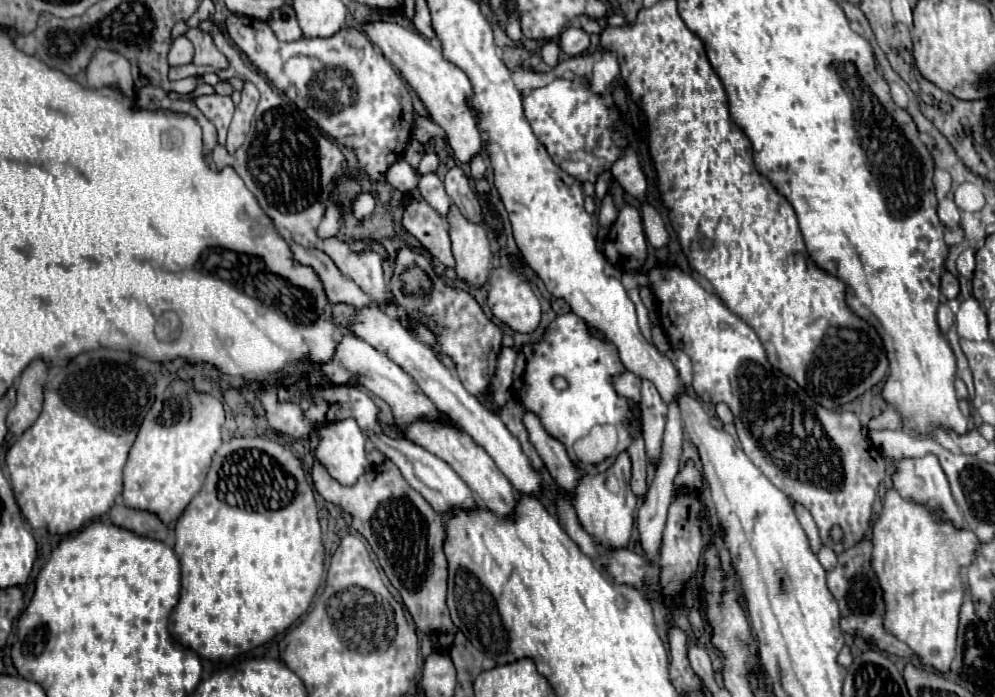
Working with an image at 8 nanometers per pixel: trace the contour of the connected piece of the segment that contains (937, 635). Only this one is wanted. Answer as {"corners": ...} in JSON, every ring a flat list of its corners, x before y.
{"corners":[[888,489,884,497,884,507,878,521,872,527,872,569,882,587,884,601,884,629,904,641,920,663,928,665,940,675,950,671,956,649,956,629,958,629,958,611,964,601,962,587,962,569,968,567,978,553,978,539,972,531,956,529,946,521,936,519,932,511,920,507,918,503,906,501,896,489]]}

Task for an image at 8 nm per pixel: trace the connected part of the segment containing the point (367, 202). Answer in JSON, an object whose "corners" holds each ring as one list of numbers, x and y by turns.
{"corners":[[362,191,358,193,354,199,352,199,352,205,350,205,350,213,358,219,362,217,368,217,372,211,374,211,374,205,376,205,376,199,370,191]]}

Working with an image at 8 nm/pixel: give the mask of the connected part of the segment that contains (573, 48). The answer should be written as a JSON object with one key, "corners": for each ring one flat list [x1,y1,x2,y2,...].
{"corners":[[568,27,560,35,560,47,568,55,580,55,590,47,590,35,582,27]]}

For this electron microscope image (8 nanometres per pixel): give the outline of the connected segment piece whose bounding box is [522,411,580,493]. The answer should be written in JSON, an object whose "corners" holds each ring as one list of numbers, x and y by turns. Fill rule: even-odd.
{"corners":[[524,411,522,423,528,431,530,443,536,447,538,455,542,457,542,461,544,461,546,469,550,471,552,479,556,481,556,485,560,489,572,493,580,479,580,471,576,471,574,463,570,461,566,447,546,431,546,427,542,425,540,417,534,411]]}

